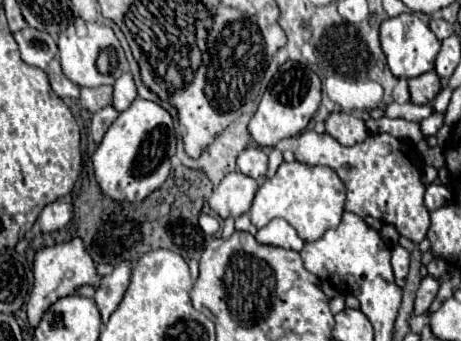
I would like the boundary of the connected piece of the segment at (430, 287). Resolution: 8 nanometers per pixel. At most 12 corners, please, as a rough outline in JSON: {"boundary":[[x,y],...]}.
{"boundary":[[425,276],[415,298],[415,314],[425,314],[437,296],[439,280]]}

